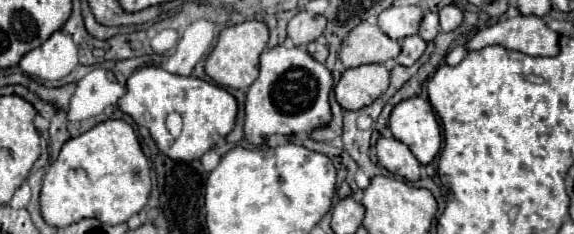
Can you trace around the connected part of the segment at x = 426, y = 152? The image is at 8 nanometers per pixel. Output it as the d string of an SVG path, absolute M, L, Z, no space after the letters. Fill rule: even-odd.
M413 96L399 102L389 118L389 128L397 140L409 146L421 164L429 164L441 148L441 128L431 104Z

